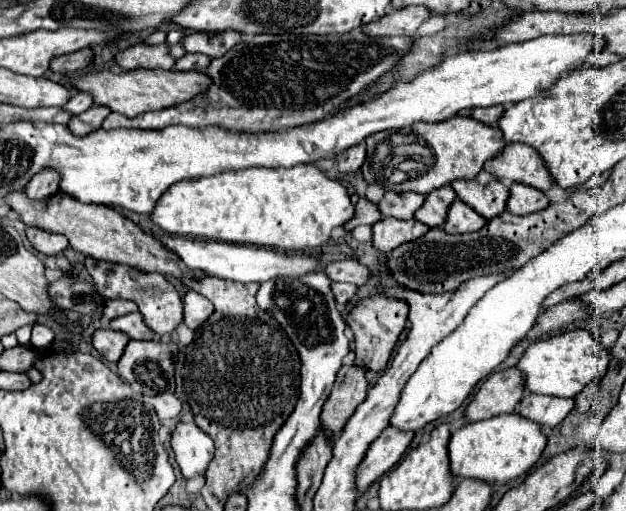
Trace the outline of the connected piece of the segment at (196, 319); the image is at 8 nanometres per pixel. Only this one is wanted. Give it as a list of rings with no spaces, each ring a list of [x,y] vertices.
[[[188,291],[184,297],[184,323],[196,331],[214,311],[214,305],[196,291]]]

